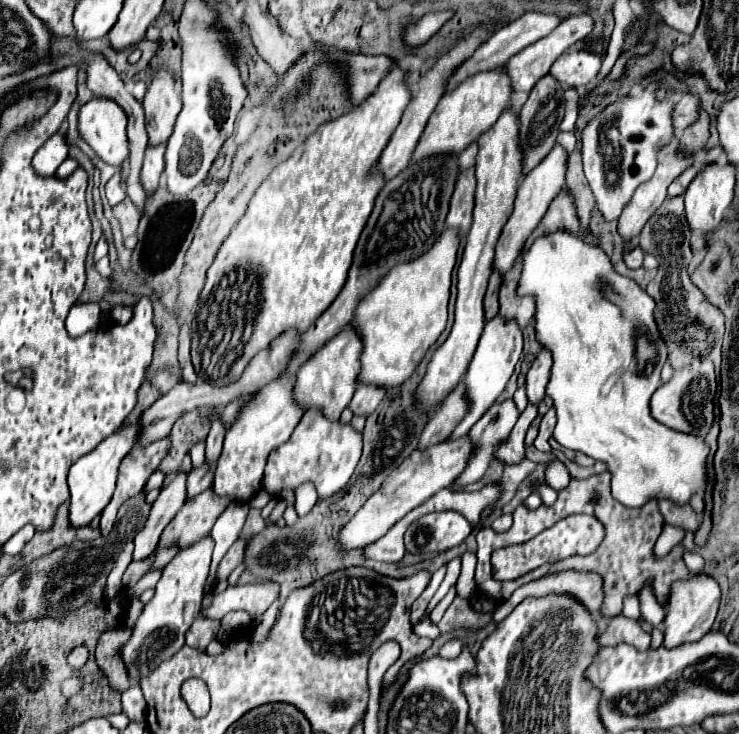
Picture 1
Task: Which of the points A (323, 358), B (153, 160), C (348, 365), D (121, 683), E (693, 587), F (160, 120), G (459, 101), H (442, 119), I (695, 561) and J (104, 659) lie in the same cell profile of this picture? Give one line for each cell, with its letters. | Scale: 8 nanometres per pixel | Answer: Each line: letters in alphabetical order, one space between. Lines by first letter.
A C
B
D J
E
F
G H
I

